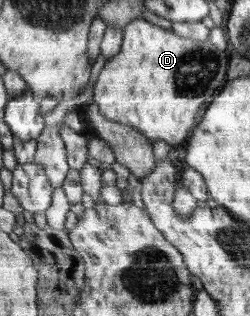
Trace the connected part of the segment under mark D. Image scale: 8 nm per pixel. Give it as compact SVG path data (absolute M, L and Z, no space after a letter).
M135 17L124 27L125 35L121 51L104 64L93 89L93 99L101 114L116 123L136 128L149 140L162 139L170 147L187 144L193 131L200 126L201 107L213 103L228 80L232 53L220 51L209 41L197 41L177 35L175 31L162 29L142 17Z

